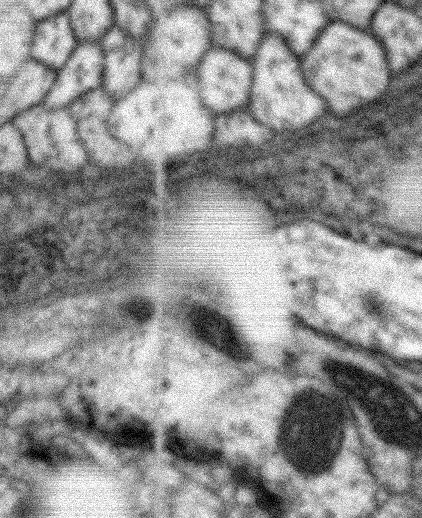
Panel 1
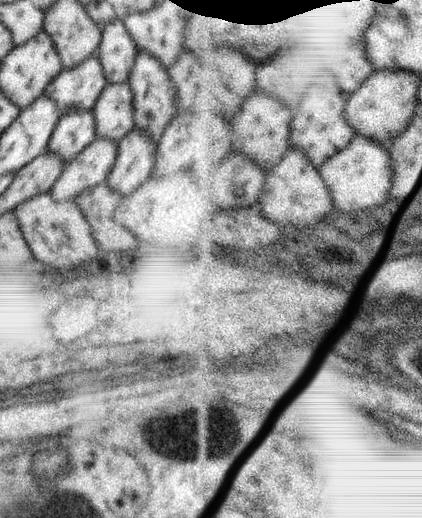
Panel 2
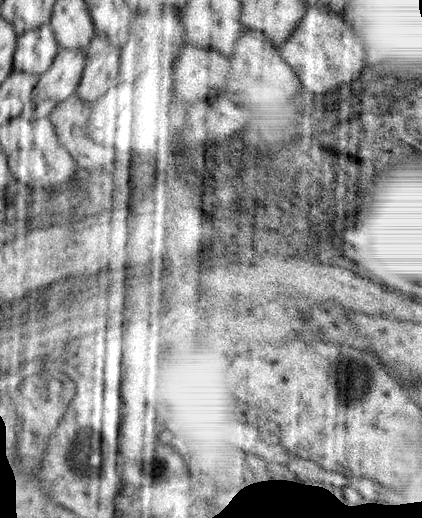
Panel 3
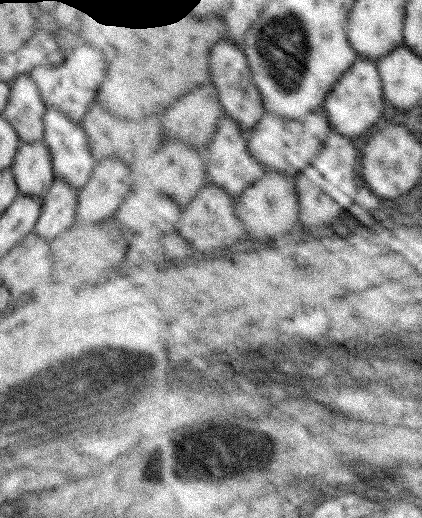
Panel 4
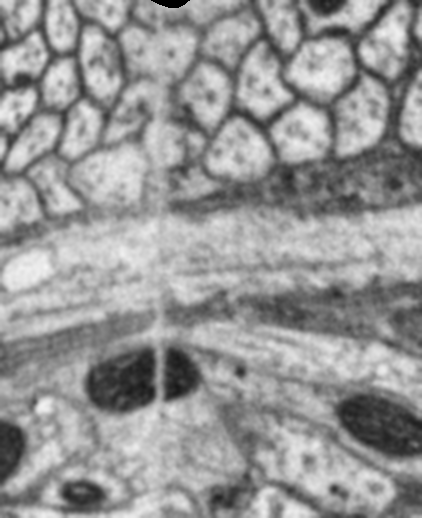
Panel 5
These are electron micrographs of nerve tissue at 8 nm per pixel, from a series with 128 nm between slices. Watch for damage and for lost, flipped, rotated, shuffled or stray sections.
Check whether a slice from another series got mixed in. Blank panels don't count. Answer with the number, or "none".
none

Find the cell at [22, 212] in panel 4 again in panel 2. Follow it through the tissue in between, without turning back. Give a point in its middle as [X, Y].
[91, 168]

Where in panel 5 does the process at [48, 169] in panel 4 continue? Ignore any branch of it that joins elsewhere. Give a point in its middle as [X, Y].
[61, 86]

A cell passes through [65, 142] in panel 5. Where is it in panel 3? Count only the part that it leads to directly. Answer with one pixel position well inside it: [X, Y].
[102, 72]

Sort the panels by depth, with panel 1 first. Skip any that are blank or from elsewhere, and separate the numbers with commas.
1, 3, 2, 5, 4

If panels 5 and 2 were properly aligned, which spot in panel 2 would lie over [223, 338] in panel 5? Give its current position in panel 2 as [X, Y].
[268, 395]

